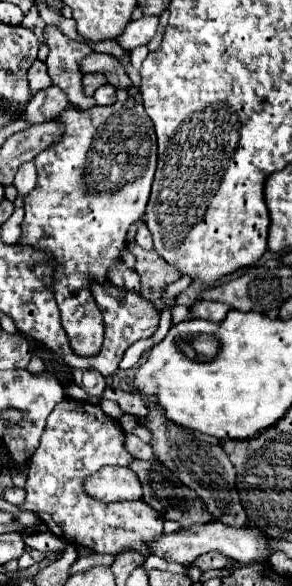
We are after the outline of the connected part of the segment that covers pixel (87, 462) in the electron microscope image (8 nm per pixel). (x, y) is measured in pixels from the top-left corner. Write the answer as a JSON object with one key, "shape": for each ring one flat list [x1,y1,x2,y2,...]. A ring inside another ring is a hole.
{"shape":[[73,398,59,402,47,418,41,446,31,456,25,484,27,498,21,510,37,514,47,528,65,542,91,548,99,554,119,554,123,548,129,548,147,556,145,542,159,538,165,518,159,518,143,500,103,504,87,498,83,492,85,478,105,464,127,466,127,462,133,462,133,456,123,446,123,438,121,426,99,406]]}

